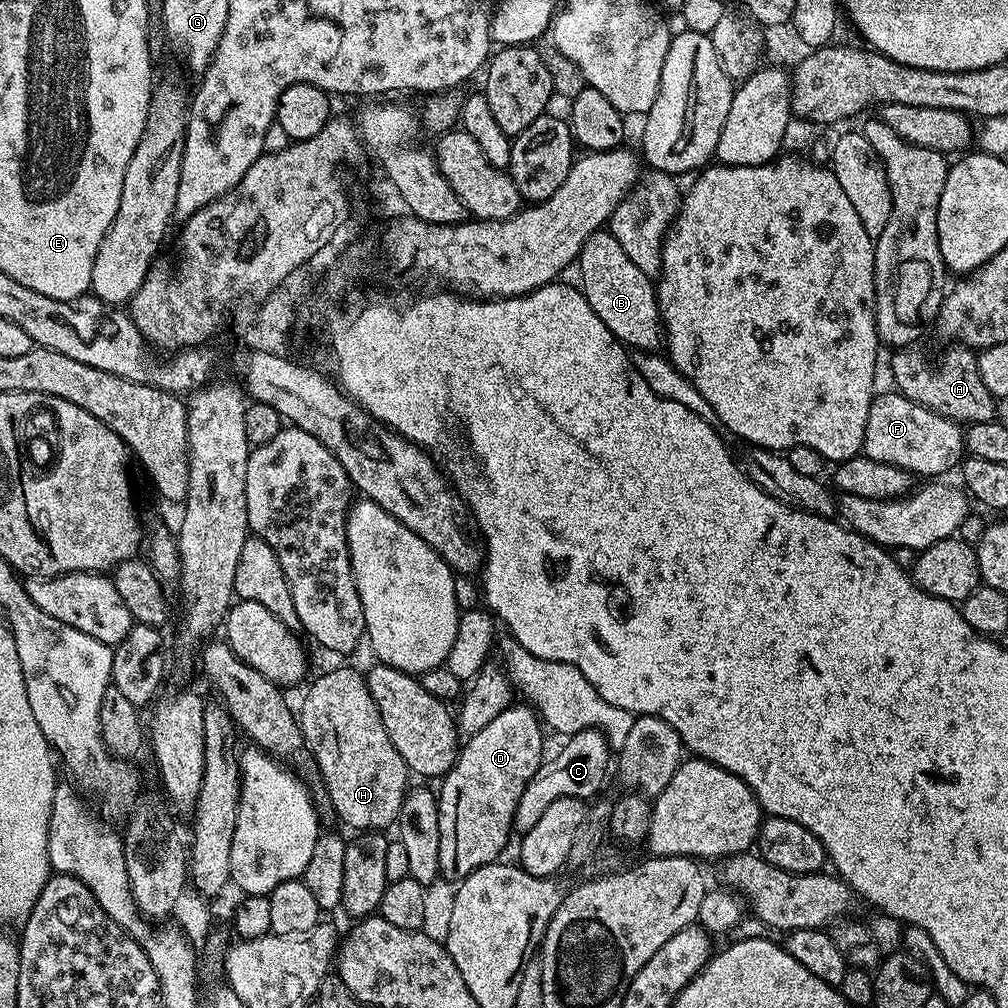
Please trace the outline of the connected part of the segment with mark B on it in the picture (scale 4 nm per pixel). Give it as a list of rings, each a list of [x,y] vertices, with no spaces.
[[[601,230],[590,234],[590,238],[580,248],[578,257],[578,269],[580,268],[580,281],[578,287],[583,292],[586,302],[590,302],[590,310],[606,322],[606,326],[620,339],[621,344],[629,349],[639,350],[641,353],[655,353],[656,347],[661,347],[664,340],[664,324],[660,321],[660,307],[656,301],[656,284],[653,277],[642,274],[634,262],[630,262],[630,257],[626,255],[626,250],[618,246],[618,238],[612,236],[611,231]]]

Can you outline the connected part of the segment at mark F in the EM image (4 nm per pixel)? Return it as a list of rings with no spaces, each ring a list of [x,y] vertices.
[[[882,392],[873,395],[870,414],[866,414],[863,455],[917,477],[924,476],[920,478],[943,477],[940,475],[947,468],[955,469],[961,463],[966,452],[966,432],[961,425],[906,398],[900,392]]]

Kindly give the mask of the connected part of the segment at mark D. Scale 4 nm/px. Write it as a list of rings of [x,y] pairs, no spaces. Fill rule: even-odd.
[[[513,703],[508,708],[502,710],[496,718],[491,719],[489,723],[479,732],[469,735],[463,741],[462,747],[456,753],[456,764],[443,776],[439,781],[438,787],[438,862],[439,871],[448,878],[463,878],[470,875],[474,870],[478,870],[487,864],[497,863],[501,859],[500,856],[504,852],[504,847],[508,844],[508,835],[513,835],[514,829],[512,819],[518,810],[518,802],[522,798],[522,790],[526,790],[526,782],[530,782],[530,778],[534,778],[534,774],[540,771],[544,756],[544,732],[541,717],[538,715],[536,708],[529,706],[527,703]]]

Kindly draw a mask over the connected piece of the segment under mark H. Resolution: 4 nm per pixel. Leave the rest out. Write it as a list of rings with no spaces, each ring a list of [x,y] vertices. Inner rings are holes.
[[[332,668],[324,672],[308,688],[304,701],[298,706],[298,721],[304,736],[303,747],[316,759],[316,768],[328,787],[328,800],[336,811],[336,816],[344,824],[356,828],[352,830],[388,830],[393,827],[400,813],[400,807],[409,791],[410,773],[402,754],[394,750],[386,726],[382,726],[382,714],[370,698],[368,681],[352,668]]]

